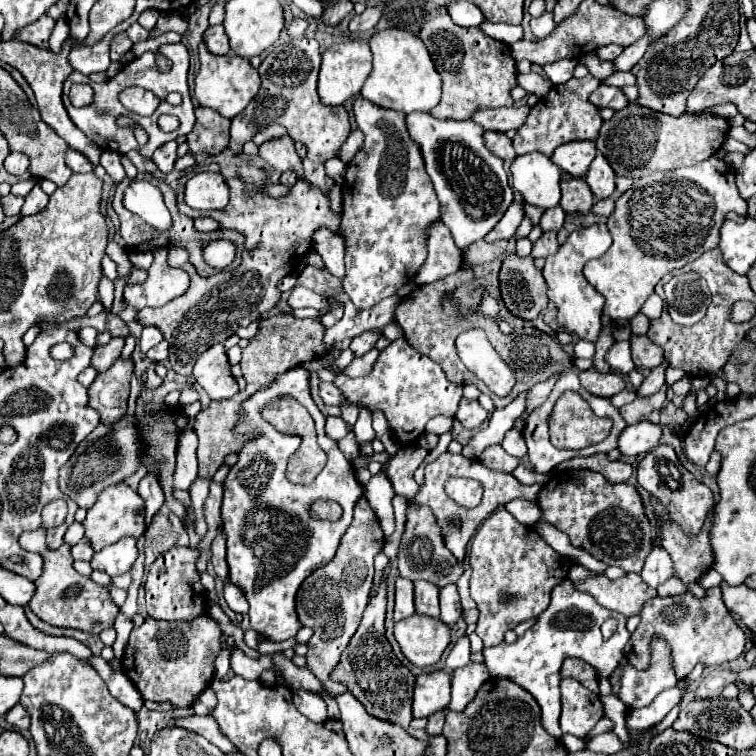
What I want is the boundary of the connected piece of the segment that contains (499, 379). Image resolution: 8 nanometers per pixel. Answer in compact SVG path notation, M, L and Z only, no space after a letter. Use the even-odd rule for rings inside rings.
M467 330L457 338L457 354L461 362L481 378L497 396L507 396L515 384L515 374L491 348L483 330Z

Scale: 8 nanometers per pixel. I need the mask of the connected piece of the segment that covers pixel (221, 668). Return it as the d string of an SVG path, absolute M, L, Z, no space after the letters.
M230 649L222 650L215 659L215 674L216 679L222 679L229 671L231 651Z

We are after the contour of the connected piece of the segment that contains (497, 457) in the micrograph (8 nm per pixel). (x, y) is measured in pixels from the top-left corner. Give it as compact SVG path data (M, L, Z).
M499 444L487 446L479 456L479 462L483 462L483 466L499 470L499 472L513 472L513 456L509 456Z

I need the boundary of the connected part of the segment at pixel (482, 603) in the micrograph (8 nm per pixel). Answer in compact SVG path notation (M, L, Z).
M499 508L483 522L483 526L473 536L471 566L473 566L471 598L477 602L477 608L479 608L477 634L481 634L485 648L489 648L489 646L499 646L505 640L507 630L513 630L517 624L529 618L537 618L549 606L549 594L553 586L559 584L567 576L571 562L569 558L555 552L545 540L541 540L539 534L531 526L519 524L507 510Z

